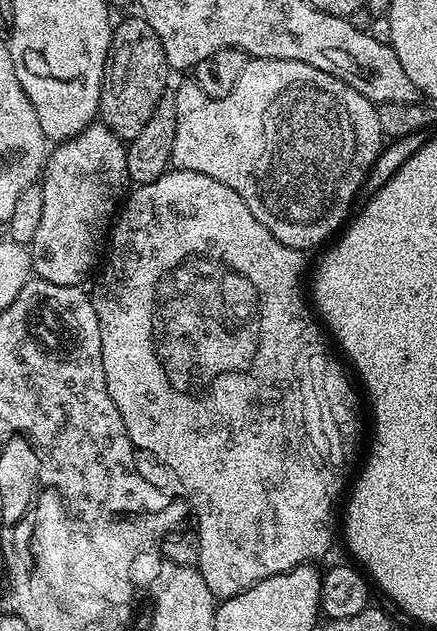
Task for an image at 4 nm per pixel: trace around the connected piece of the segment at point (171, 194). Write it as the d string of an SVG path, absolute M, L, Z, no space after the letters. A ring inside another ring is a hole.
M168 169L156 183L141 183L134 190L118 208L117 218L109 231L109 250L105 255L107 268L93 290L97 321L101 325L101 365L105 365L105 385L109 389L109 397L113 397L113 405L117 405L121 413L121 421L125 421L125 429L133 446L140 452L148 451L156 455L183 486L195 510L195 519L199 522L197 569L205 585L209 585L216 600L232 599L262 579L285 573L302 563L314 564L319 561L315 559L321 558L330 549L331 538L337 535L336 528L335 531L331 528L331 510L335 507L339 491L346 490L356 470L361 453L349 451L361 451L364 446L365 415L341 415L341 411L337 415L333 397L331 411L317 417L307 417L311 421L303 423L303 407L311 405L305 403L305 398L307 401L315 399L315 395L309 393L315 383L315 375L309 373L309 367L325 352L323 340L315 339L315 325L312 325L311 319L307 319L309 295L305 283L303 287L304 252L277 241L277 237L273 237L273 233L269 233L269 229L265 229L265 225L261 225L253 213L249 213L245 201L236 191L205 173Z

